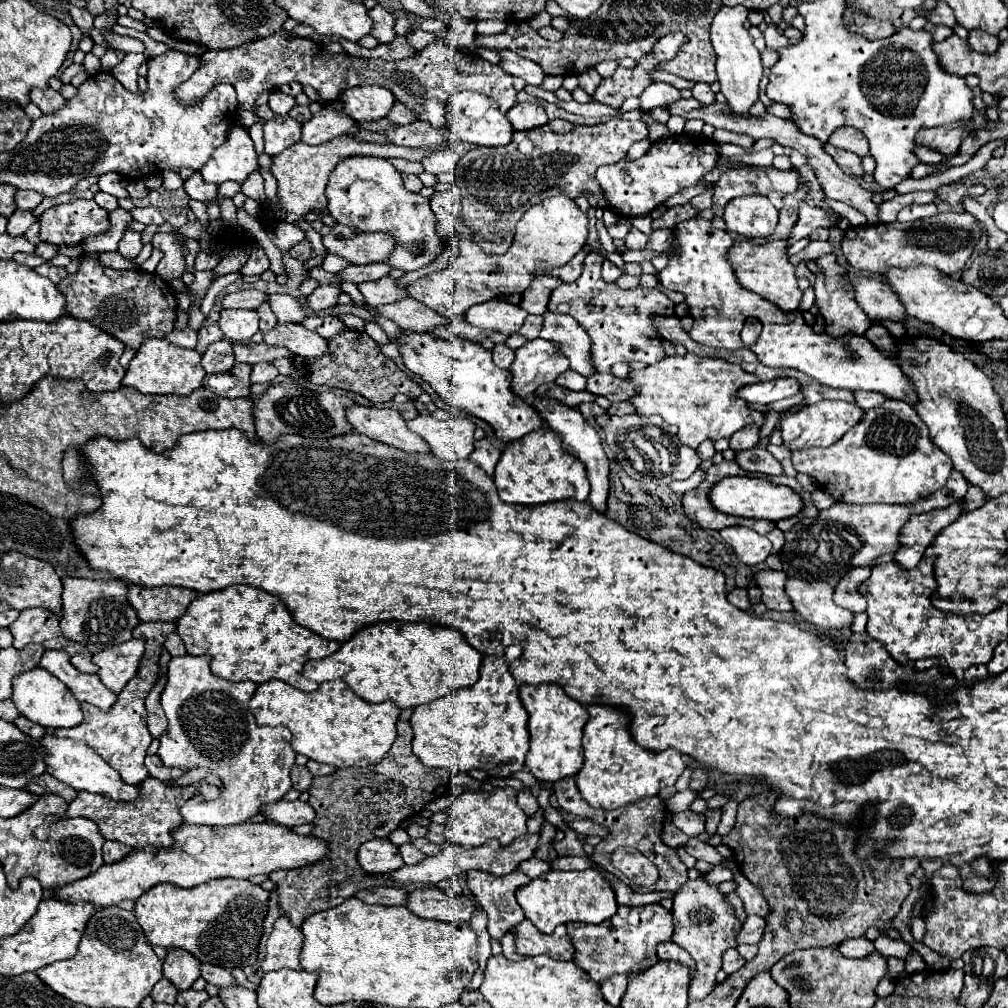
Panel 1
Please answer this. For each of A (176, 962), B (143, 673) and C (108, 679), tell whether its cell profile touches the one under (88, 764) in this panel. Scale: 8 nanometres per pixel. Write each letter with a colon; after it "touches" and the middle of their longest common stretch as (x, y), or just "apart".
A: apart
B: touches (97, 755)
C: apart

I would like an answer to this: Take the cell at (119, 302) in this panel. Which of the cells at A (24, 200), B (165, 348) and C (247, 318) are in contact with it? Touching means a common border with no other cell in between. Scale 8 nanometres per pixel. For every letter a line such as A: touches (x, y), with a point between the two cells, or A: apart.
A: apart
B: touches (147, 338)
C: apart

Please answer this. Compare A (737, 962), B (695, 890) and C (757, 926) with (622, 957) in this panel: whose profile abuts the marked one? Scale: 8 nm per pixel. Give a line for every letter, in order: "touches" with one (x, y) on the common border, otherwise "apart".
A: apart
B: touches (672, 924)
C: apart

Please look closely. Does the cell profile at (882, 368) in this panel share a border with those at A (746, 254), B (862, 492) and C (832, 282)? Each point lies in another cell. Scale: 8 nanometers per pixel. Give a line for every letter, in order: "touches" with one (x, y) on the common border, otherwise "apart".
A: touches (753, 291)
B: touches (900, 399)
C: touches (844, 335)

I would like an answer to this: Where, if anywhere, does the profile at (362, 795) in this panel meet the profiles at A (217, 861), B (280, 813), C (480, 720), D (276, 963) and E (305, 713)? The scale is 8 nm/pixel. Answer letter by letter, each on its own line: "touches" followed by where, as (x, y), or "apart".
A: touches (306, 864)
B: touches (312, 810)
C: touches (419, 759)
D: touches (291, 920)
E: touches (381, 758)

